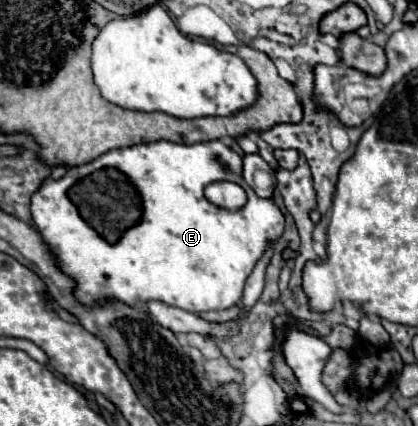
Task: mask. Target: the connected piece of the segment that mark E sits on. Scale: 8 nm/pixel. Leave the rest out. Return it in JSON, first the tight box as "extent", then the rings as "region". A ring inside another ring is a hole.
{"extent":[31,142,283,312],"region":[[[155,142],[155,144],[139,144],[129,148],[109,150],[91,164],[73,166],[61,180],[47,180],[31,198],[31,212],[37,230],[41,232],[43,240],[59,252],[59,260],[63,260],[63,268],[79,280],[79,300],[95,300],[95,296],[119,296],[125,304],[133,302],[147,302],[159,300],[169,306],[187,310],[187,312],[207,312],[219,308],[231,308],[239,304],[243,296],[243,286],[251,270],[255,268],[255,260],[263,254],[263,244],[267,240],[277,240],[283,234],[283,214],[275,206],[273,200],[263,200],[255,196],[249,184],[243,184],[243,176],[239,176],[243,160],[237,152],[227,148],[223,142],[205,142],[205,144],[169,144],[169,142]],[[113,166],[121,172],[127,172],[129,180],[139,188],[143,196],[143,220],[129,228],[115,244],[105,242],[77,212],[73,202],[67,196],[67,190],[73,182],[89,176],[91,172]],[[211,182],[235,182],[247,192],[247,204],[239,210],[225,210],[211,204],[203,196],[203,188]]]}

